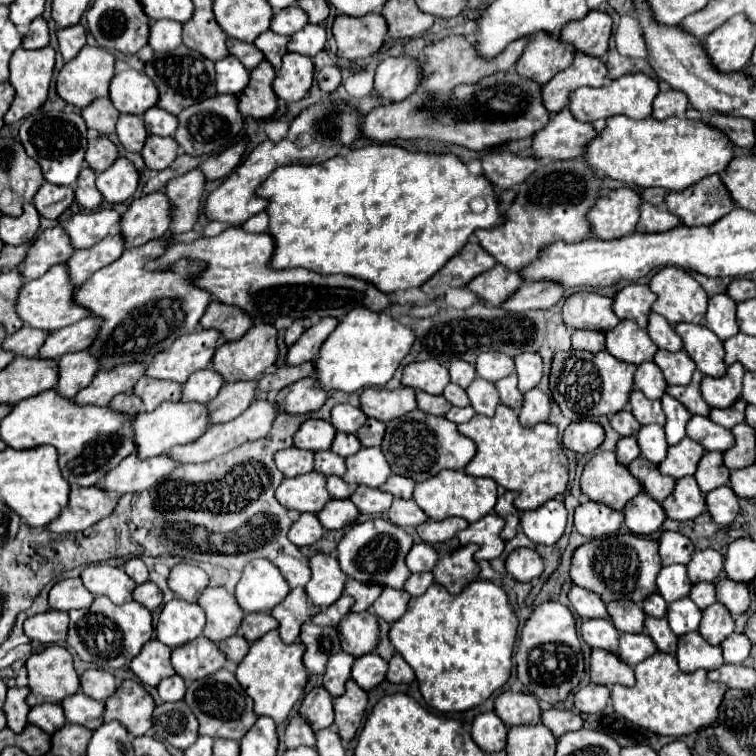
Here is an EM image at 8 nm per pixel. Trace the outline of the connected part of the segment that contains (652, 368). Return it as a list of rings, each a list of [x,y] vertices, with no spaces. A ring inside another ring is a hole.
[[[643,362],[641,366],[637,366],[635,388],[641,390],[649,400],[661,400],[661,396],[665,394],[667,382],[663,374],[657,370],[655,362]]]

